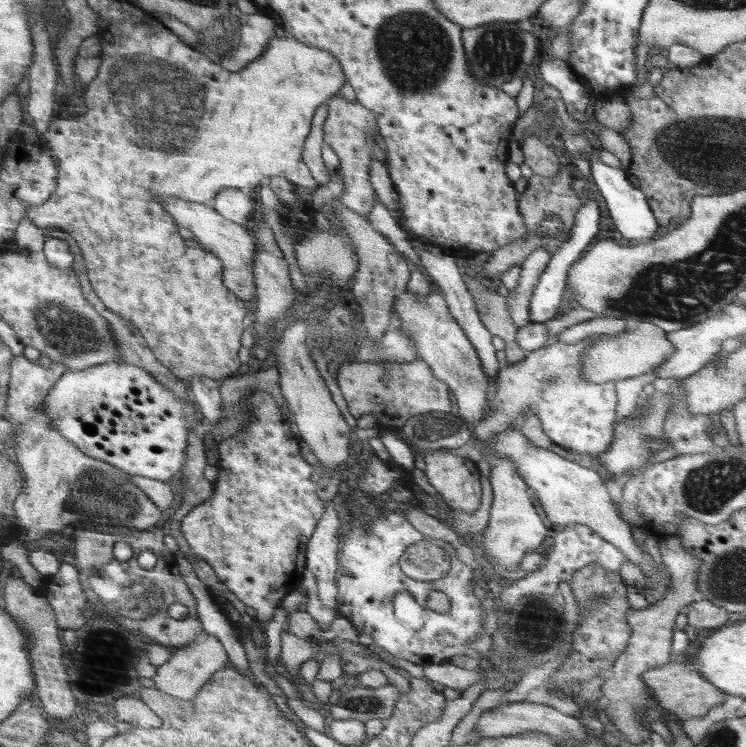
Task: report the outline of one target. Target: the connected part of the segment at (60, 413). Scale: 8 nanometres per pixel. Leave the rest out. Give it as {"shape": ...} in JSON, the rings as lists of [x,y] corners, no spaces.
{"shape":[[[107,362],[81,371],[66,371],[50,390],[48,398],[43,400],[41,410],[51,418],[51,428],[71,440],[88,456],[103,460],[130,475],[164,482],[182,468],[189,432],[202,419],[194,401],[180,399],[164,389],[164,385],[160,385],[150,372],[124,362]]]}

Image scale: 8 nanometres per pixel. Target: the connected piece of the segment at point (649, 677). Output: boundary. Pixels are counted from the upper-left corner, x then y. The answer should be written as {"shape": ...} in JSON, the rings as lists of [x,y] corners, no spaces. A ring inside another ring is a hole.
{"shape":[[[679,661],[677,664],[665,664],[661,667],[656,667],[647,670],[642,674],[644,684],[647,686],[647,691],[651,692],[657,704],[674,714],[680,721],[687,721],[691,718],[698,718],[707,714],[711,708],[718,707],[722,704],[725,692],[720,690],[710,680],[706,680],[696,669],[691,671],[686,669],[686,663]]]}

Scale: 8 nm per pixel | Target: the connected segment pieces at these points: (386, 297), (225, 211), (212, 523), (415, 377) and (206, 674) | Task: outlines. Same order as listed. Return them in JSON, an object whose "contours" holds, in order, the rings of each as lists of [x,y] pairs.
{"contours":[[[[339,197],[329,205],[332,210],[339,212],[339,219],[343,229],[351,238],[352,248],[358,257],[359,268],[354,275],[355,283],[353,292],[362,310],[362,323],[369,339],[378,341],[384,332],[393,327],[393,300],[396,296],[407,291],[408,282],[411,280],[411,268],[406,259],[398,253],[390,241],[380,232],[376,231],[368,218],[346,208],[339,202]]],[[[223,188],[209,204],[228,220],[236,221],[250,227],[254,209],[252,209],[251,194],[240,189]]],[[[256,390],[248,402],[253,417],[246,428],[240,428],[237,439],[217,443],[219,473],[212,496],[195,505],[181,522],[189,547],[213,568],[230,592],[256,609],[253,630],[266,631],[283,598],[301,586],[306,544],[324,506],[310,480],[312,466],[300,454],[289,421],[282,419],[276,401]]],[[[420,359],[407,363],[348,362],[339,368],[335,380],[354,418],[372,416],[384,428],[401,430],[410,417],[451,410],[450,388],[435,377],[431,365]]],[[[203,635],[182,648],[173,649],[170,660],[157,667],[157,674],[152,677],[152,680],[154,680],[154,686],[160,692],[178,699],[190,700],[199,694],[203,684],[207,683],[215,672],[228,666],[228,663],[230,663],[230,657],[227,655],[227,649],[223,647],[219,637]]]]}

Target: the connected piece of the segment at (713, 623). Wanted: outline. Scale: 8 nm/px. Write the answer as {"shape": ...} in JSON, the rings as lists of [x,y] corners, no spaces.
{"shape":[[[703,599],[700,602],[692,601],[686,610],[687,624],[698,631],[714,630],[722,624],[726,625],[728,611],[712,601]]]}

